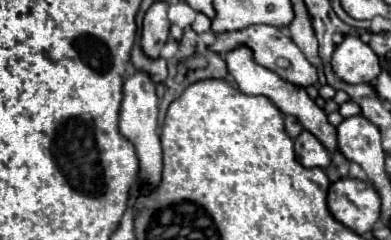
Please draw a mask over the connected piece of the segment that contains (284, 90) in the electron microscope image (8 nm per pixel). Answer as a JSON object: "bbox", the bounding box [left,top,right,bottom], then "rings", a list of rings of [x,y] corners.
{"bbox":[224,46,338,152],"rings":[[[238,46],[236,50],[226,52],[224,60],[226,60],[228,72],[234,76],[234,80],[236,80],[236,84],[238,84],[240,92],[250,94],[250,96],[262,94],[262,96],[270,98],[270,100],[278,106],[278,110],[280,110],[282,114],[292,114],[292,116],[296,116],[296,118],[300,120],[300,124],[304,126],[304,130],[308,130],[310,134],[314,134],[314,136],[328,148],[328,152],[336,152],[336,150],[338,150],[338,146],[336,146],[336,126],[332,126],[332,124],[328,122],[324,110],[318,108],[314,100],[310,100],[310,96],[306,94],[304,88],[292,86],[290,82],[282,80],[276,72],[272,72],[272,70],[260,66],[260,64],[252,58],[252,50],[248,50],[248,46]]]}

